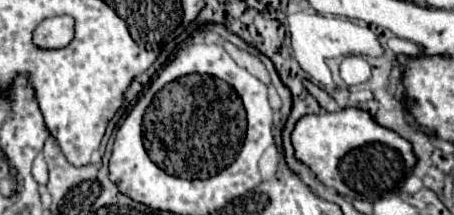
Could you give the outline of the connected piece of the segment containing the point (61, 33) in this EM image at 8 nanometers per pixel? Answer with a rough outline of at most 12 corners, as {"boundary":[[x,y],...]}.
{"boundary":[[73,18],[43,20],[33,44],[43,50],[65,48],[73,40]]}

